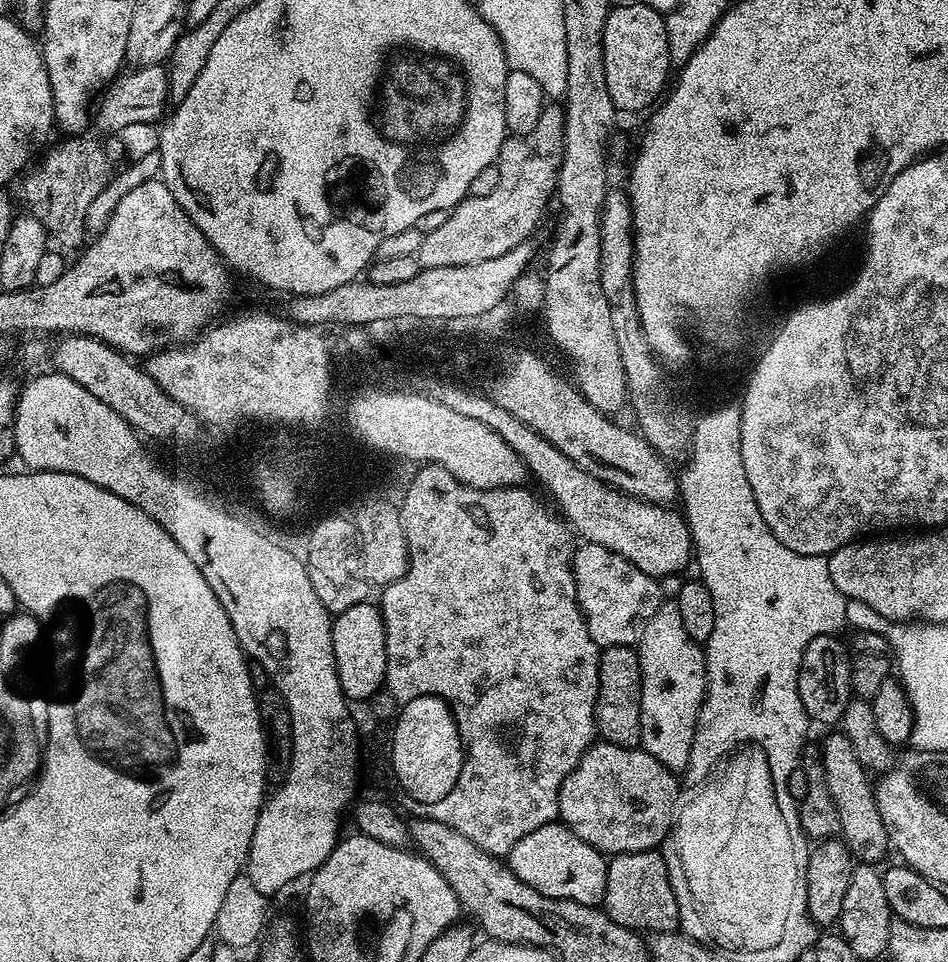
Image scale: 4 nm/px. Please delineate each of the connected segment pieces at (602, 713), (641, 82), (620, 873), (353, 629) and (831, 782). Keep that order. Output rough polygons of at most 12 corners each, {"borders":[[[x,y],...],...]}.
{"borders":[[[600,653],[596,731],[640,743],[640,657]],[[615,5],[606,87],[621,113],[651,109],[669,83],[662,13]],[[659,851],[608,860],[603,909],[641,934],[680,927]],[[375,603],[335,613],[332,645],[349,701],[386,684],[386,630]],[[850,738],[822,745],[839,835],[857,861],[890,852],[869,769]]]}

